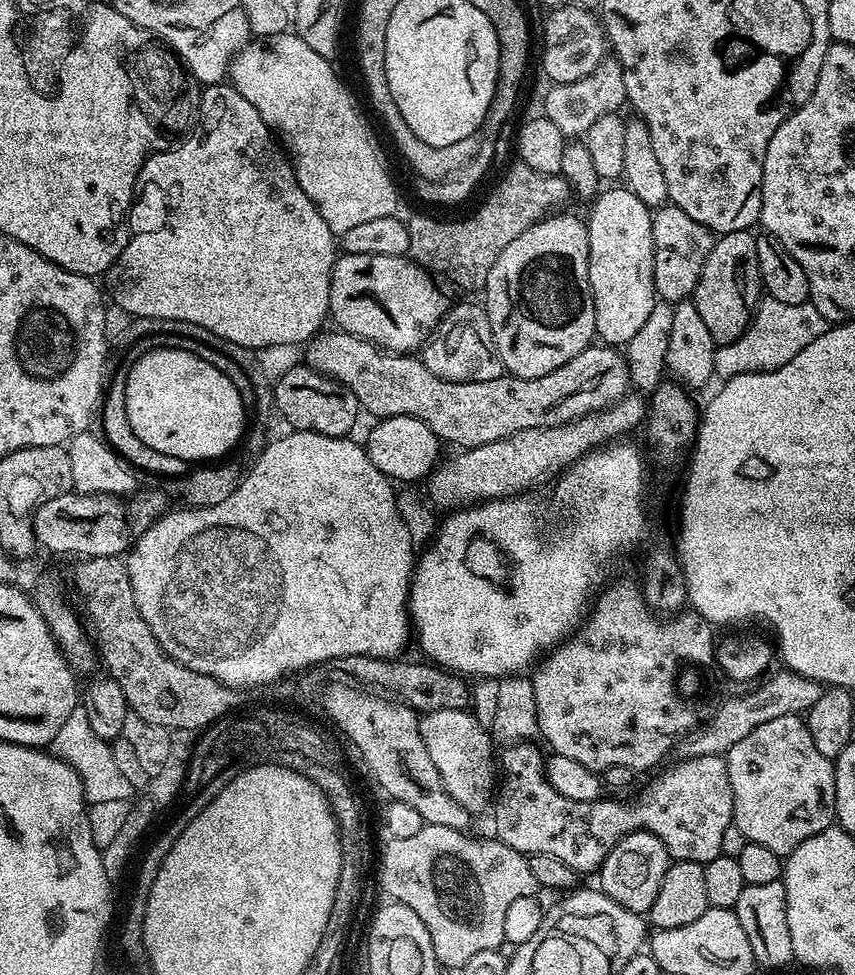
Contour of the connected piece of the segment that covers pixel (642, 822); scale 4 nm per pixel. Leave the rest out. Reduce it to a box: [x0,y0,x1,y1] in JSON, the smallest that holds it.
[494,742,734,874]

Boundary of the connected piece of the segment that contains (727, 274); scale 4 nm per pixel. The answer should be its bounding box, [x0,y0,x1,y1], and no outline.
[694,231,762,345]

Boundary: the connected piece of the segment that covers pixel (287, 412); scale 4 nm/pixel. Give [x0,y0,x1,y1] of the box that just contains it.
[274,366,362,436]

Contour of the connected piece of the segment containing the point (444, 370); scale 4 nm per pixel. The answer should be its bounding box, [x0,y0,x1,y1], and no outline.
[422,302,505,382]

